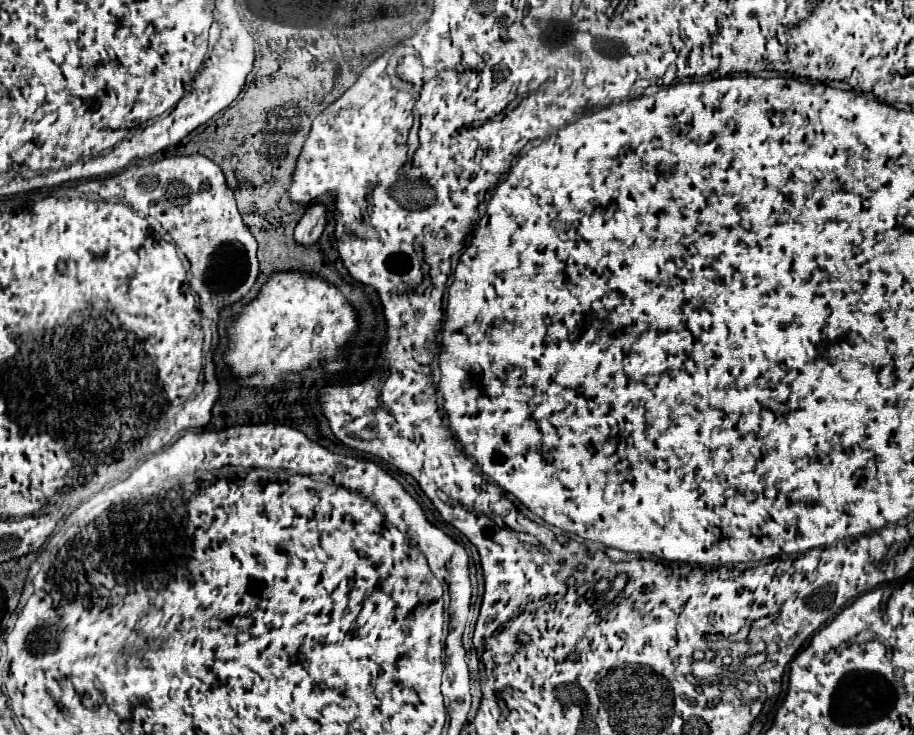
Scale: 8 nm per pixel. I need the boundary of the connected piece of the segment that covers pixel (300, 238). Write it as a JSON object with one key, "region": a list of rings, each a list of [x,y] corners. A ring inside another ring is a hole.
{"region":[[[313,205],[297,223],[295,227],[295,241],[309,249],[317,243],[317,239],[321,237],[325,229],[325,207],[323,205]]]}

